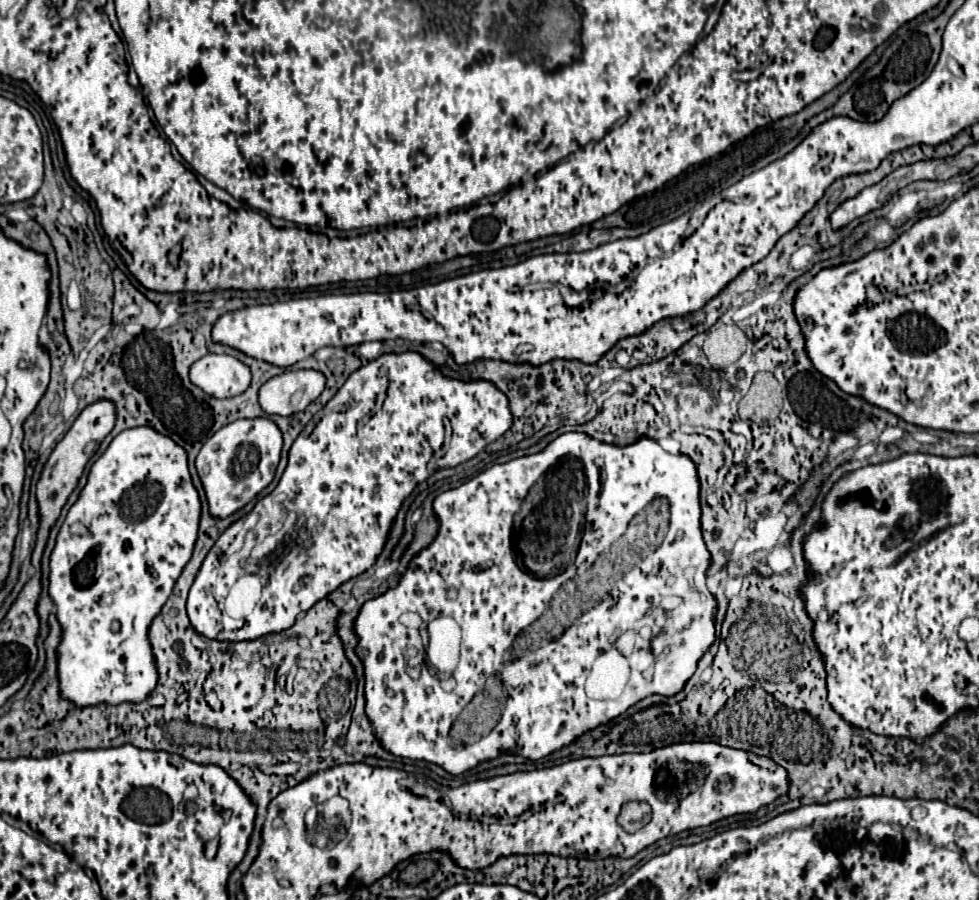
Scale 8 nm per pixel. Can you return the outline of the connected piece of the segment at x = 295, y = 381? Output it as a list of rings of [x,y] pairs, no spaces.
[[[288,370],[260,388],[260,404],[266,414],[290,416],[312,404],[324,386],[326,376],[318,370]]]

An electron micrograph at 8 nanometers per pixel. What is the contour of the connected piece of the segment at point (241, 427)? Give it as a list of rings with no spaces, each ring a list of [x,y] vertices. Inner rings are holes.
[[[268,416],[234,420],[206,440],[196,458],[196,468],[206,490],[210,514],[226,518],[248,504],[260,490],[264,490],[274,480],[280,452],[282,432]]]

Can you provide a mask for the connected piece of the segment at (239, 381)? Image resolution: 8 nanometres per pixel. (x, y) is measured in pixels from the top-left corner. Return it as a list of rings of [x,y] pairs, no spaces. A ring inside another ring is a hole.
[[[206,354],[192,364],[190,380],[210,396],[232,398],[250,386],[252,372],[230,354]]]

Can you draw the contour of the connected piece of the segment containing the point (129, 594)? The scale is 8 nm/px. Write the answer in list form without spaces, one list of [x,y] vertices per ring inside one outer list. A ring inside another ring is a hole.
[[[136,426],[130,430],[120,432],[110,446],[106,448],[106,452],[92,464],[90,474],[88,474],[88,482],[78,498],[78,502],[70,508],[64,526],[56,538],[56,548],[50,556],[50,596],[54,600],[54,604],[58,606],[58,620],[64,628],[64,640],[60,644],[60,660],[58,660],[58,672],[60,672],[60,692],[66,700],[74,702],[76,706],[92,706],[92,704],[100,704],[100,702],[108,702],[108,704],[120,704],[120,702],[140,702],[144,700],[150,690],[156,686],[158,680],[158,672],[154,668],[154,656],[150,650],[150,642],[148,642],[148,626],[152,622],[152,618],[160,612],[160,608],[164,606],[164,602],[168,600],[178,576],[182,574],[182,568],[188,564],[192,552],[194,552],[194,544],[198,538],[198,524],[200,524],[200,496],[194,488],[190,470],[188,470],[188,454],[182,446],[178,446],[172,438],[156,432],[150,426]],[[102,594],[112,594],[112,602],[108,606],[100,606],[98,600],[102,598]]]

